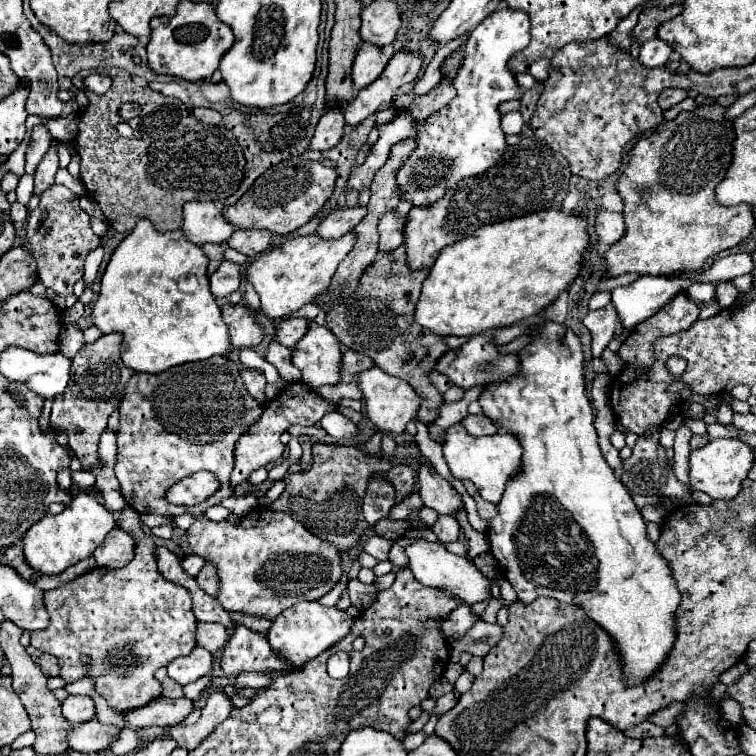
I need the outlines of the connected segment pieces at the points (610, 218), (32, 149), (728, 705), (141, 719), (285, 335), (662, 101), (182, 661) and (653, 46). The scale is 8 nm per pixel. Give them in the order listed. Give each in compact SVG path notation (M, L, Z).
M601 208L595 216L595 232L597 232L601 244L607 244L607 246L615 244L625 232L623 216L619 212L611 212L611 210Z
M37 126L33 130L33 136L31 136L31 142L29 142L29 148L27 148L27 162L25 162L25 172L29 176L35 174L35 168L39 166L39 162L43 160L45 152L49 150L49 144L51 144L51 134L43 128L43 126Z
M732 698L720 702L720 712L726 720L733 724L740 725L743 721L741 706Z
M157 698L147 706L123 712L125 724L129 728L145 728L145 726L175 726L185 720L185 716L193 710L193 702L187 698L171 700Z
M287 318L287 320L277 320L275 322L275 330L273 330L273 338L291 348L295 346L295 342L299 342L299 338L305 334L307 330L307 320L303 318Z
M667 88L667 90L663 90L663 94L659 94L659 106L663 110L669 110L669 108L673 108L675 104L679 104L685 98L687 98L687 90L683 90L683 88Z
M195 646L189 656L175 658L167 666L169 678L173 678L179 684L189 684L205 674L211 674L211 670L213 670L213 656L211 656L211 652L203 650L201 646Z
M653 38L651 42L645 42L645 44L641 46L639 62L641 62L645 68L665 66L665 62L669 60L669 54L671 54L671 46L667 46L667 42L663 42L663 40L659 40L659 38Z

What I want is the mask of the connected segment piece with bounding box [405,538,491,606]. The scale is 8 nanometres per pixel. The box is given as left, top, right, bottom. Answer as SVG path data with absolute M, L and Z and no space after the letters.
M415 538L415 542L405 548L405 552L407 552L407 558L409 558L409 568L421 584L443 588L449 594L461 598L469 606L487 598L491 582L475 568L475 564L471 560L465 560L457 554L451 554L443 544L427 542L425 538Z

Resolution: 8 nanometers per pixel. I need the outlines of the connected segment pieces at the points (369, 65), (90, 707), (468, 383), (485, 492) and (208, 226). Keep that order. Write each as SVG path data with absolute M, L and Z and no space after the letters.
M363 44L357 52L355 64L353 64L353 84L357 90L367 88L369 84L373 84L381 72L385 70L389 58L383 54L381 48L377 46L367 46Z
M67 696L63 700L63 716L73 722L87 722L95 716L95 702L91 696Z
M479 334L473 336L469 342L465 342L459 350L447 350L437 362L435 362L435 370L445 374L447 378L451 378L453 384L461 386L461 388L471 388L471 386L487 386L491 382L501 380L503 376L511 376L519 370L519 358L517 354L509 354L509 356L499 356L497 354L497 346L493 344L493 340L489 340L487 336Z
M461 422L453 424L445 432L443 456L447 460L447 466L453 474L453 478L471 480L477 486L479 494L487 502L493 502L493 504L499 502L499 498L505 490L507 478L511 478L519 470L521 454L523 454L521 444L517 442L517 438L513 434L507 434L507 432L497 432L493 436L471 436Z
M187 202L183 206L181 232L189 242L195 244L221 244L233 234L233 226L225 222L215 202Z

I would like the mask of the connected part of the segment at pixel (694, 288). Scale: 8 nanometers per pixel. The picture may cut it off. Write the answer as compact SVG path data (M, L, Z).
M693 282L687 288L687 294L697 302L709 302L715 298L715 284L711 282Z

